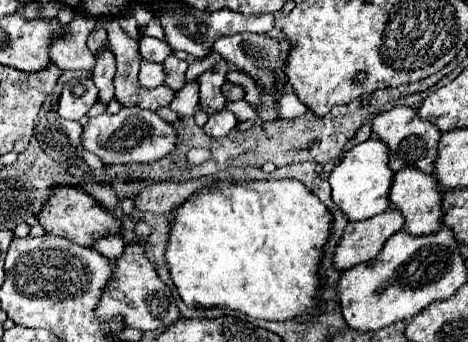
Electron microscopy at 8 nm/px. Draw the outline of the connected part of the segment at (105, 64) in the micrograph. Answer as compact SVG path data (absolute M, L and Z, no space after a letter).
M103 46L103 48L99 48L95 58L97 58L97 62L93 68L93 82L99 88L99 100L107 104L115 96L115 88L113 88L113 76L117 70L115 54L113 54L111 46Z

